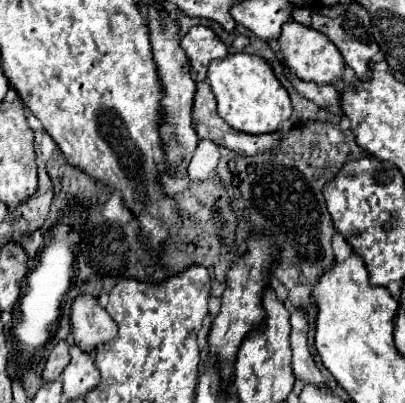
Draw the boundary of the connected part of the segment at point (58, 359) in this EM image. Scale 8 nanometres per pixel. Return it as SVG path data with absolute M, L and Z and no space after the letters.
M60 340L52 352L50 352L50 358L46 362L46 368L42 372L42 378L44 382L52 382L52 380L58 380L62 370L68 366L68 360L70 360L70 354L68 354L68 342L66 340Z

